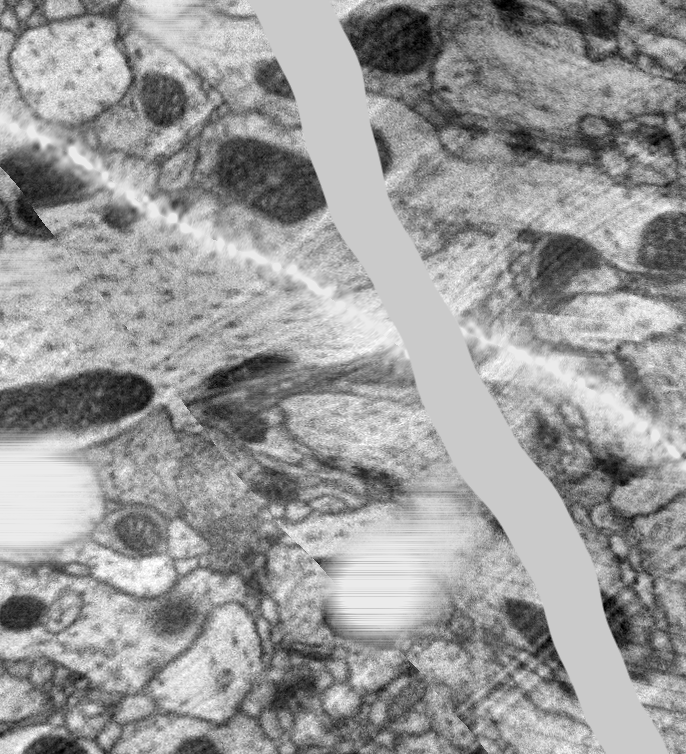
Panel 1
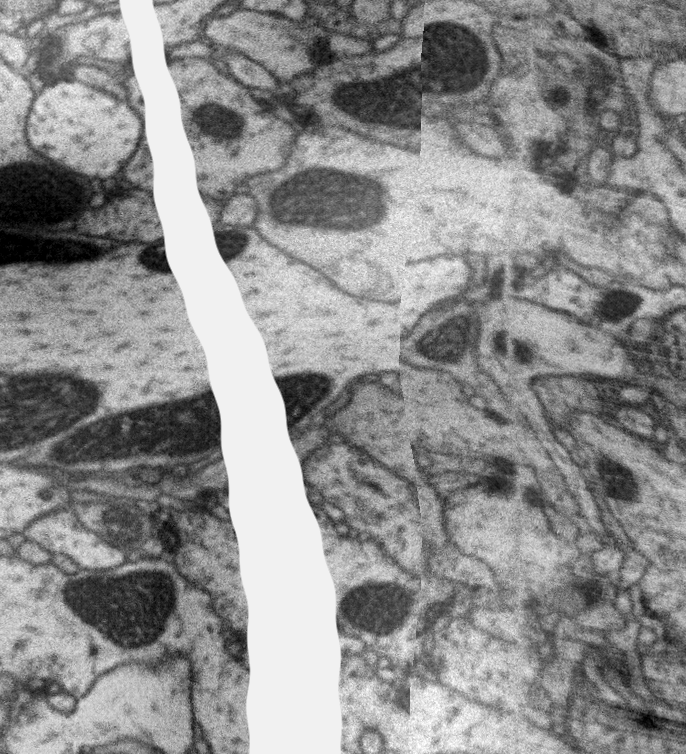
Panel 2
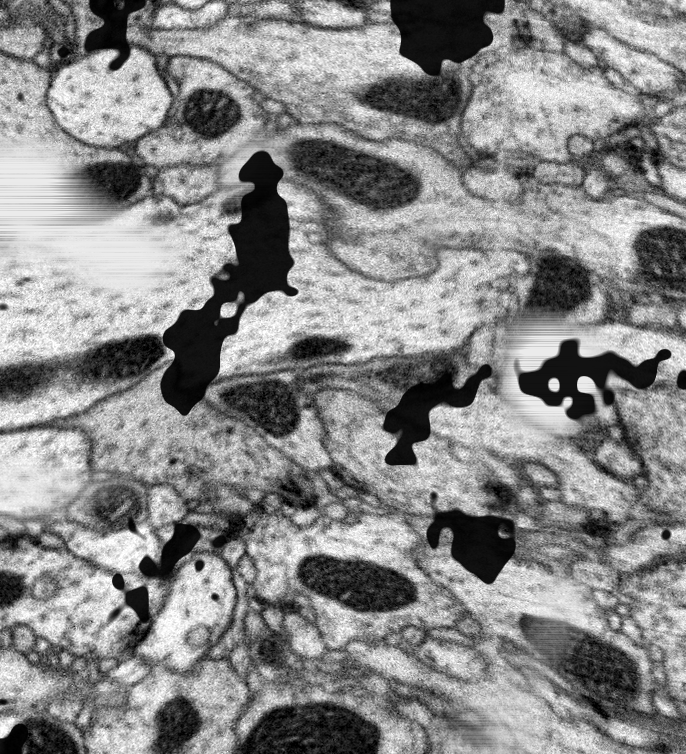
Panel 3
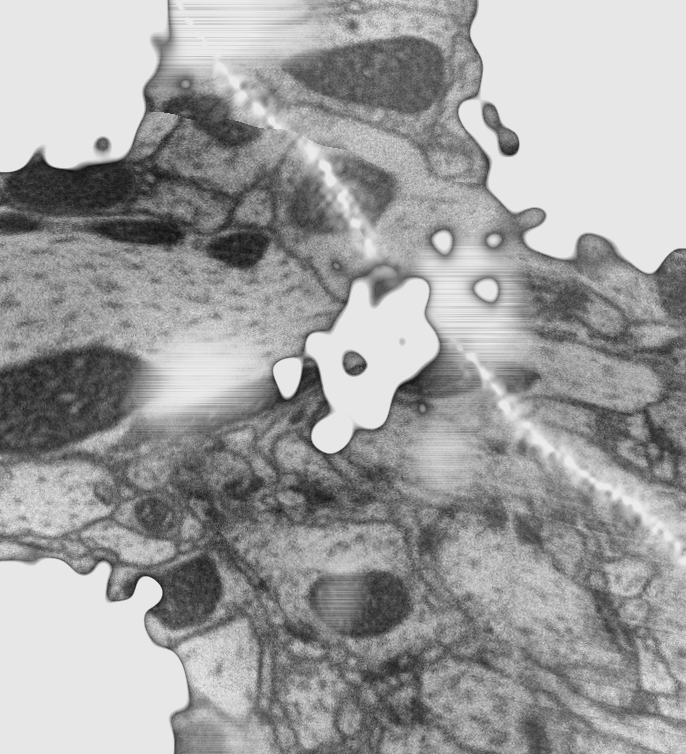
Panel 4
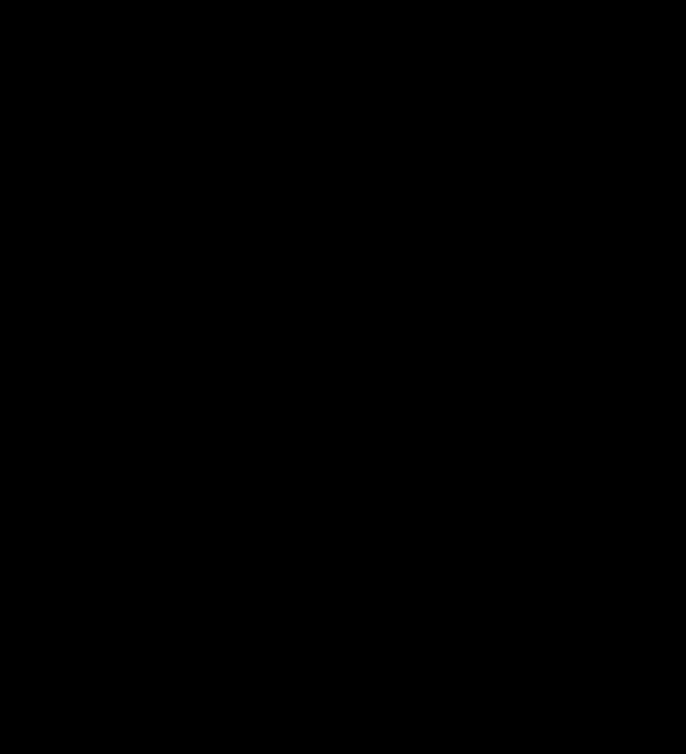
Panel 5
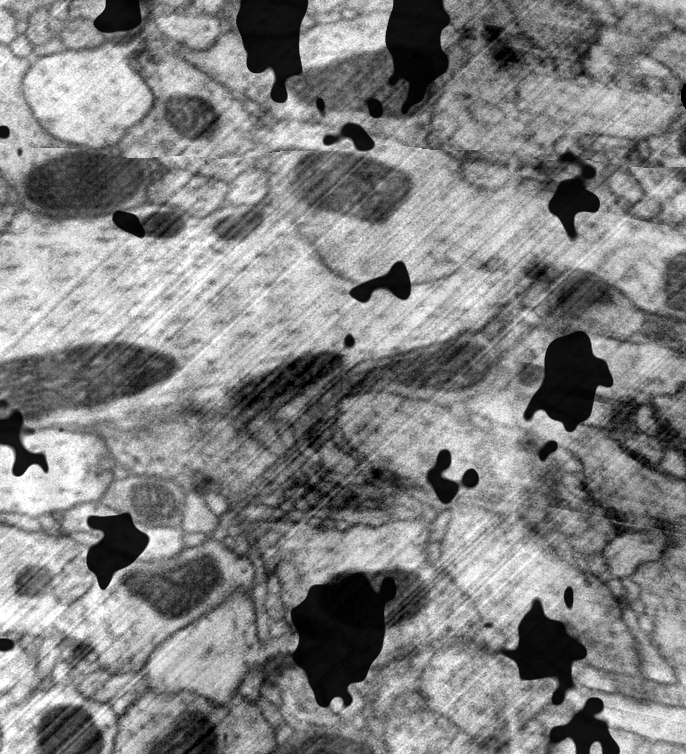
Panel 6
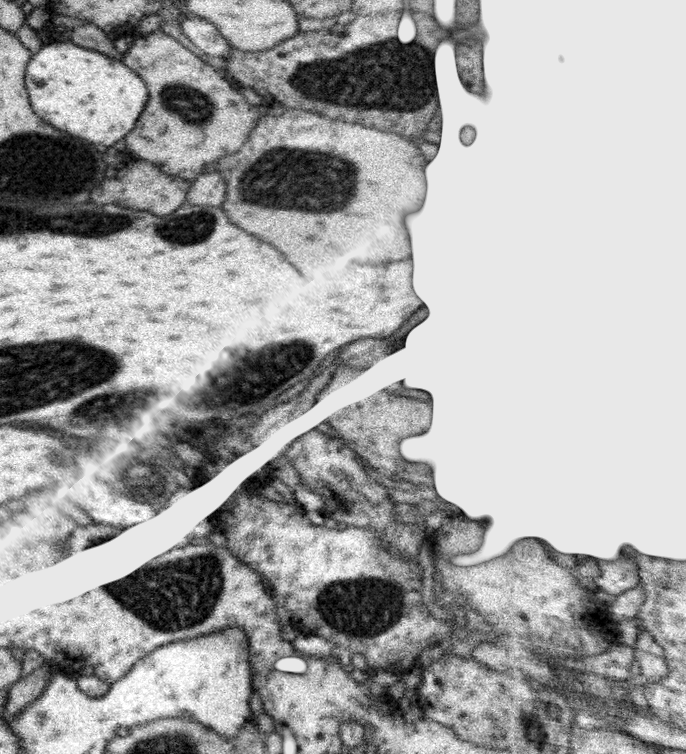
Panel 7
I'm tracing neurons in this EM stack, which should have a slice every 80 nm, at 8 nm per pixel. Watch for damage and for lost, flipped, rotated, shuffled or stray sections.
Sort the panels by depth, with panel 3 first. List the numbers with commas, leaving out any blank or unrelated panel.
3, 1, 6, 4, 7, 2

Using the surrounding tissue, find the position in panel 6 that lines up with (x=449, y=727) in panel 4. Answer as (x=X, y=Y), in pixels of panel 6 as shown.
(x=452, y=714)

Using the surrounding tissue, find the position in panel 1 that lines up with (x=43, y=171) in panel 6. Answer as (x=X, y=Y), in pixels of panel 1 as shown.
(x=11, y=153)

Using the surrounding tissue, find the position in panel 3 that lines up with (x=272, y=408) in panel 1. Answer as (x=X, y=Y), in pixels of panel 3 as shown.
(x=302, y=402)

